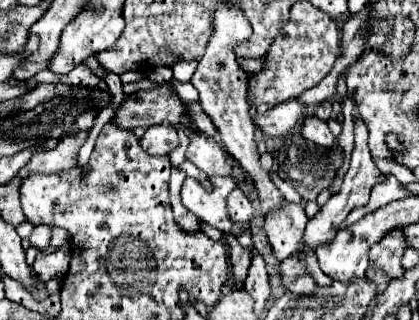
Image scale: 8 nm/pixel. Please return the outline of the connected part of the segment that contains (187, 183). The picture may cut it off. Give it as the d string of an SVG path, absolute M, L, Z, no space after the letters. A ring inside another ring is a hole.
M187 177L181 187L181 201L183 205L203 219L205 223L217 227L223 233L239 235L241 231L249 231L249 223L233 223L227 217L227 195L235 189L235 181L231 177L209 177L211 191L203 187L197 179Z

